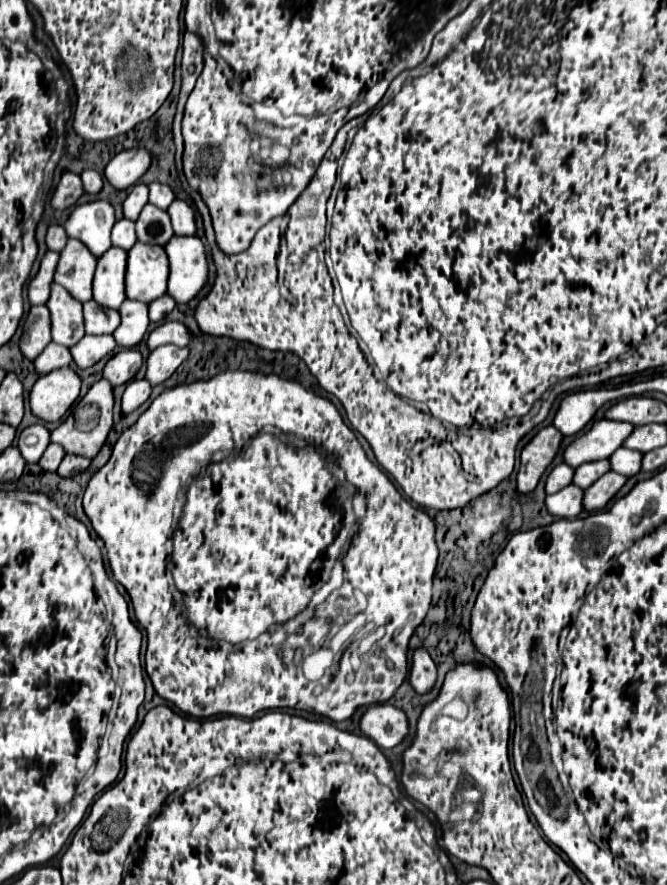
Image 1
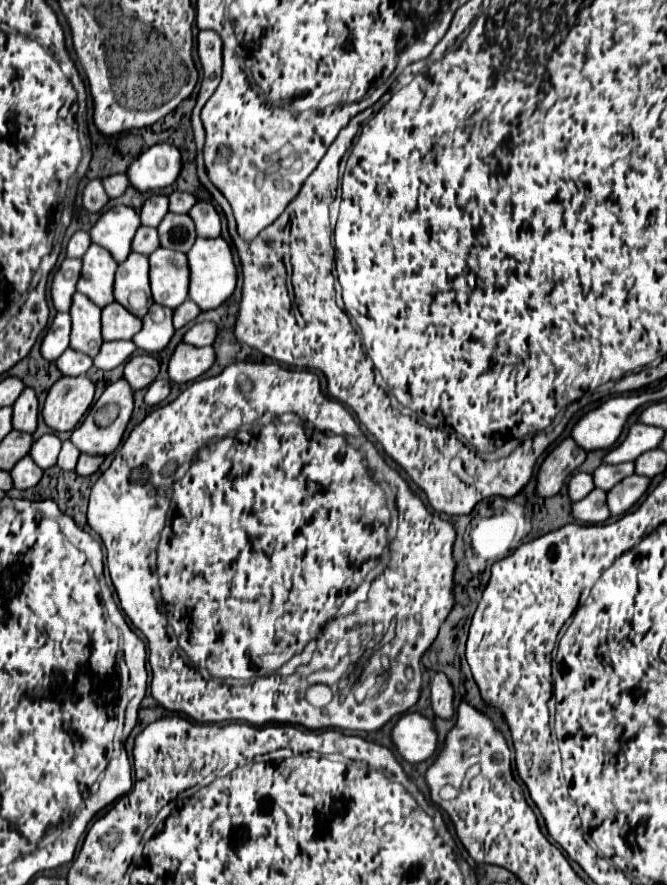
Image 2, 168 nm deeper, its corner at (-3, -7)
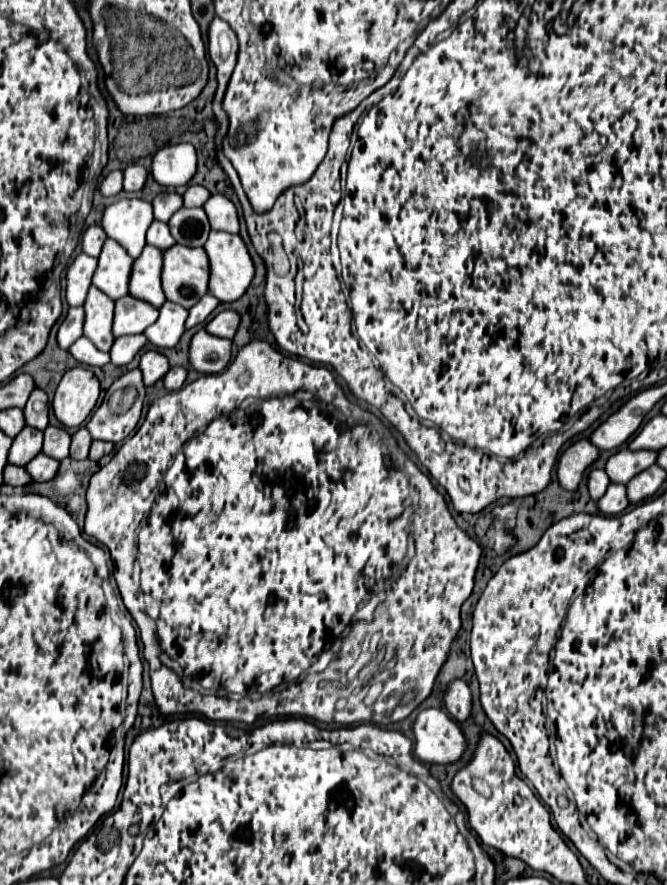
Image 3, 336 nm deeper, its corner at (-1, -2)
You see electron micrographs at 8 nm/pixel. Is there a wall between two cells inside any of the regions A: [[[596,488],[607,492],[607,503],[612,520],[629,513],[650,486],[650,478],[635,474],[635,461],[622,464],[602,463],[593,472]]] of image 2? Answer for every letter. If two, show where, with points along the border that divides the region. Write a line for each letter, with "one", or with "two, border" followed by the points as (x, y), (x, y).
A: two, border (634, 473), (624, 477), (607, 492)

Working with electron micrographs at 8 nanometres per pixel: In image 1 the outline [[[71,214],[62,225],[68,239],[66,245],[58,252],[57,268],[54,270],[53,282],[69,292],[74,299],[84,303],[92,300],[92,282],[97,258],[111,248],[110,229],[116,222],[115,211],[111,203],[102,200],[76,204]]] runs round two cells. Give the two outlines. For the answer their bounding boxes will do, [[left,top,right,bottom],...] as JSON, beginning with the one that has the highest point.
[[62,200,116,257],[53,238,97,303]]

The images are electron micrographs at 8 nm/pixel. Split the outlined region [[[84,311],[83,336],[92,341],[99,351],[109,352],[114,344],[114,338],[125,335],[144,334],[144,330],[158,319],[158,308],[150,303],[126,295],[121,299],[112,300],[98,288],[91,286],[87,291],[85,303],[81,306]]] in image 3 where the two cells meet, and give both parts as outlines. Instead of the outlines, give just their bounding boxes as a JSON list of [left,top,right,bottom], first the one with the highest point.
[[83,286,114,352],[112,295,158,338]]

